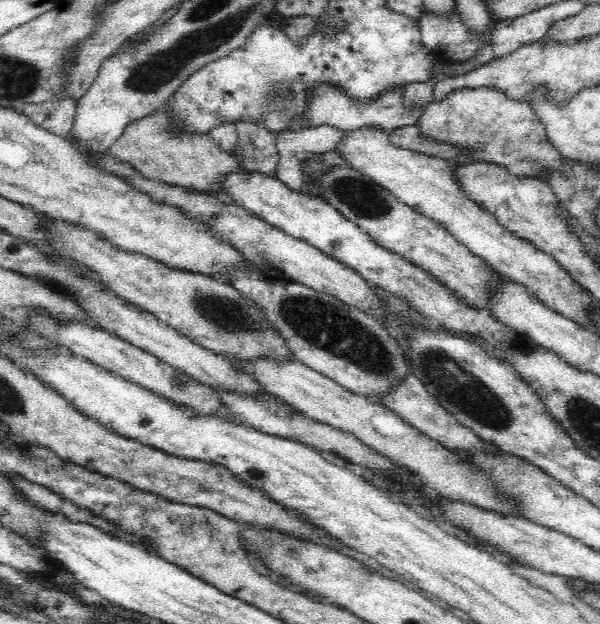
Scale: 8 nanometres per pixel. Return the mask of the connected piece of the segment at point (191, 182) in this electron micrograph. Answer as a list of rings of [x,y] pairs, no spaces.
[[[163,106],[156,113],[132,120],[108,151],[113,158],[131,164],[145,178],[175,184],[188,191],[216,195],[218,199],[223,199],[220,192],[222,176],[242,167],[230,153],[215,144],[209,132],[187,130],[187,126],[172,113],[172,108]]]

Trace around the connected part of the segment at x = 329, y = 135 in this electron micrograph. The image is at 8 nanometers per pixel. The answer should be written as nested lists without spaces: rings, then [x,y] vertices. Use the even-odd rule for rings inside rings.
[[[328,124],[286,128],[272,132],[274,145],[279,154],[275,176],[294,192],[303,192],[305,190],[304,154],[324,154],[334,151],[336,142],[342,138],[342,135],[343,130]]]

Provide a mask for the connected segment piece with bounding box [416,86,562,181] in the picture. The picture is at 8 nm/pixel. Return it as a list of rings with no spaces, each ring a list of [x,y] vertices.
[[[492,86],[482,88],[458,88],[442,101],[433,101],[419,116],[416,127],[427,138],[456,147],[471,148],[468,156],[458,156],[454,164],[485,160],[503,164],[516,175],[532,176],[544,181],[547,167],[562,164],[562,155],[548,142],[542,121],[526,104],[508,99],[503,92]]]

